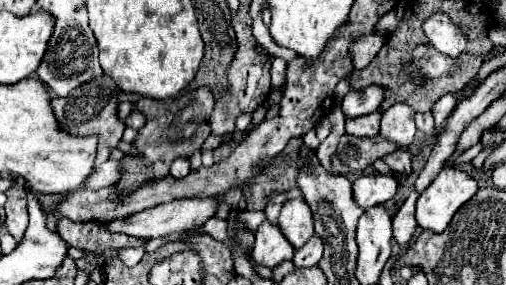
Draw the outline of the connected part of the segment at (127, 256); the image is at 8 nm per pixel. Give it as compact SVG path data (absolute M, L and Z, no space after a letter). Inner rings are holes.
M148 240L143 241L143 245L139 245L139 247L131 247L131 249L119 249L119 259L121 259L123 263L127 263L127 265L137 265L137 263L141 261L143 253L145 253L147 242Z

